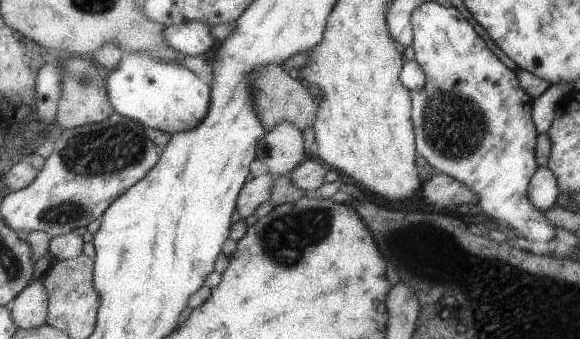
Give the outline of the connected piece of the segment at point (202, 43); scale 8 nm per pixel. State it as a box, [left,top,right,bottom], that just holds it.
[161,21,215,56]

